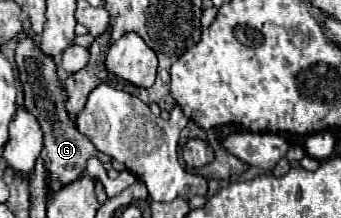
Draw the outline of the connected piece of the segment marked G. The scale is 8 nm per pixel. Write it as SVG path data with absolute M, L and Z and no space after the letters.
M34 39L18 41L16 65L18 65L20 81L22 81L22 87L24 87L24 105L26 105L28 111L32 111L38 117L40 127L44 131L44 151L46 151L44 159L46 159L46 167L50 171L50 187L56 191L58 187L78 179L82 175L82 171L86 169L86 161L92 155L96 155L104 163L104 167L108 169L110 167L110 157L96 151L94 145L68 119L66 109L64 109L66 93L60 89L56 63L38 49Z

